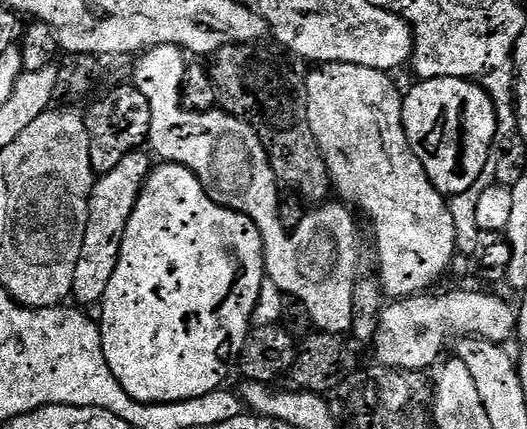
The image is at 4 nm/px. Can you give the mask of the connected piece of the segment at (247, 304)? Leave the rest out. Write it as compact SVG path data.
M161 162L159 165L153 166L152 172L148 174L148 180L144 182L142 193L136 202L134 213L128 218L126 225L126 233L122 237L122 253L118 257L118 265L114 269L114 277L110 277L110 289L106 289L102 300L102 308L104 312L98 315L98 326L100 336L102 337L102 349L106 353L106 365L110 365L110 373L118 381L118 385L122 385L122 389L128 394L129 399L138 401L139 403L181 403L182 401L190 401L194 397L202 397L211 391L219 391L225 386L224 383L228 379L228 370L233 370L234 364L240 358L240 350L244 348L244 342L248 340L248 332L252 327L252 314L254 313L254 305L260 296L260 290L264 284L266 272L264 269L264 246L262 245L262 237L258 233L258 225L254 225L254 221L250 221L250 217L246 217L237 211L226 209L222 205L218 205L206 193L206 189L202 189L202 185L198 181L198 177L194 177L194 173L190 173L190 169L186 169L177 163Z

